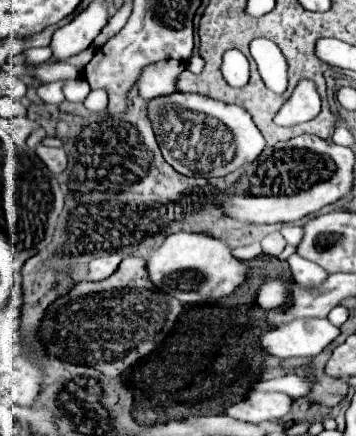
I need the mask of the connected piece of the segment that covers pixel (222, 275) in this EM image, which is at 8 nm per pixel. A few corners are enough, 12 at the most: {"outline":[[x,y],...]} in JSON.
{"outline":[[178,232],[146,260],[182,304],[214,302],[246,264],[204,234]]}

